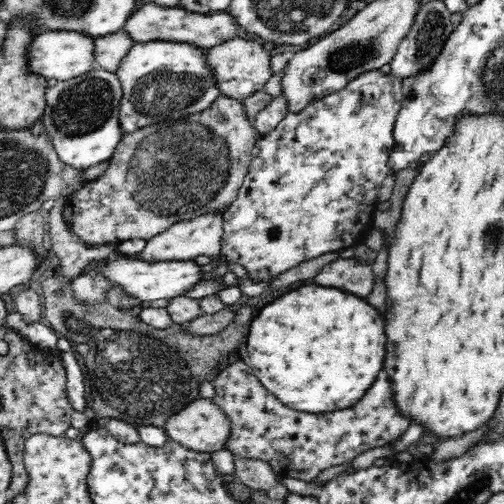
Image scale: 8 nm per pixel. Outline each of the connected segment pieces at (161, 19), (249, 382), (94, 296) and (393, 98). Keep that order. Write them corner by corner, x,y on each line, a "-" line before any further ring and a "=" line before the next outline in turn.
154,3
142,4
128,16
127,21
121,28
134,43
145,43
150,41
180,42
203,49
218,46
222,42
230,40
238,25
230,13
215,12
207,14
192,13
182,7
158,6
=
241,358
224,364
224,367
216,373
210,383
216,390
216,394
210,398
210,401
218,405
220,411
230,421
228,438
222,449
229,450
234,458
266,461
276,474
282,477
294,477
307,483
314,480
326,468
353,460
370,448
392,443
410,426
408,417
402,417
398,413
398,409
394,407
392,384
388,380
376,380
366,390
366,394
360,398
360,402
355,402
348,408
316,414
297,411
282,404
278,398
264,388
256,375
252,374
250,365
246,365
=
85,267
83,271
72,281
70,288
75,297
83,304
104,303
104,294
110,290
110,281
106,281
94,267
=
380,69
368,70
344,86
338,92
324,96
306,107
302,114
287,114
285,118
266,135
261,136
252,152
252,160
248,166
246,177
242,187
236,194
236,200
223,212
223,228
221,241
221,254
228,262
240,265
246,269
246,276
250,280
258,282
270,282
272,279
310,258
317,258
328,253
342,252
356,248
365,243
366,238
374,227
373,218
377,211
378,194
382,183
391,172
389,158
392,155
395,139
394,128
397,116
401,110
403,98
402,83
394,74
384,74

